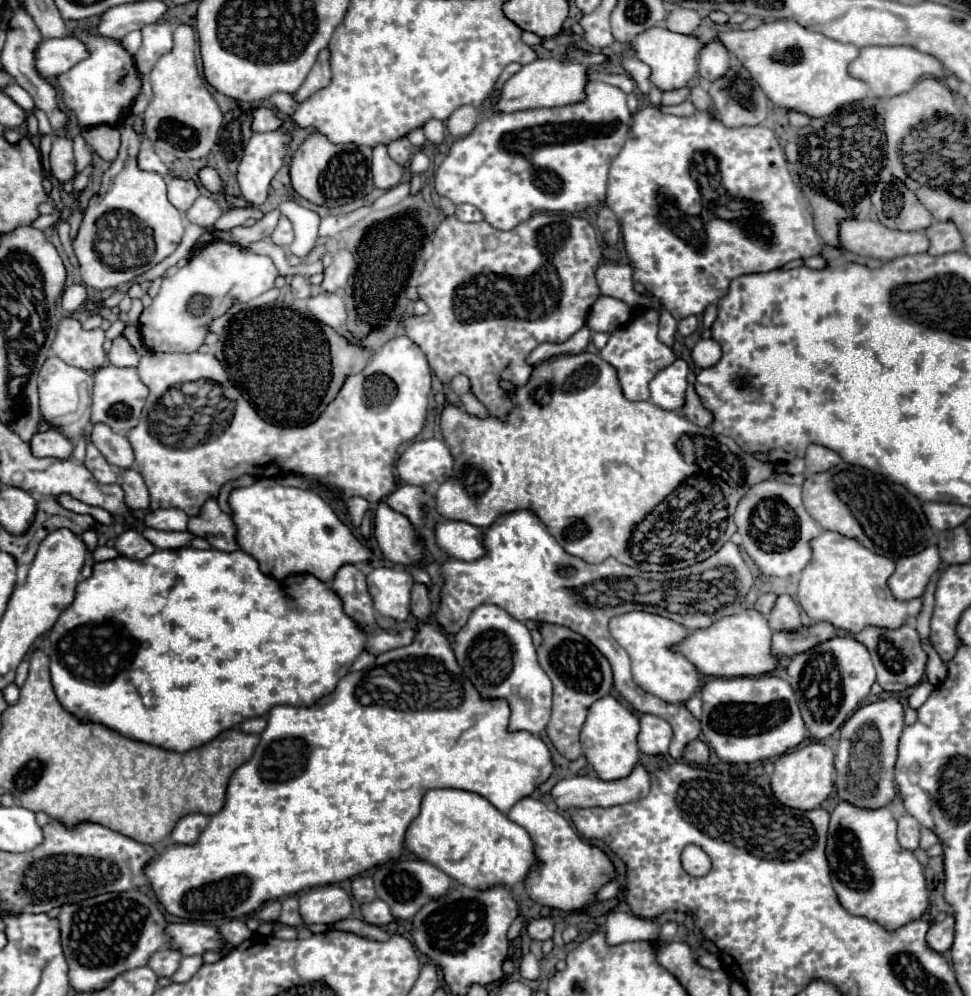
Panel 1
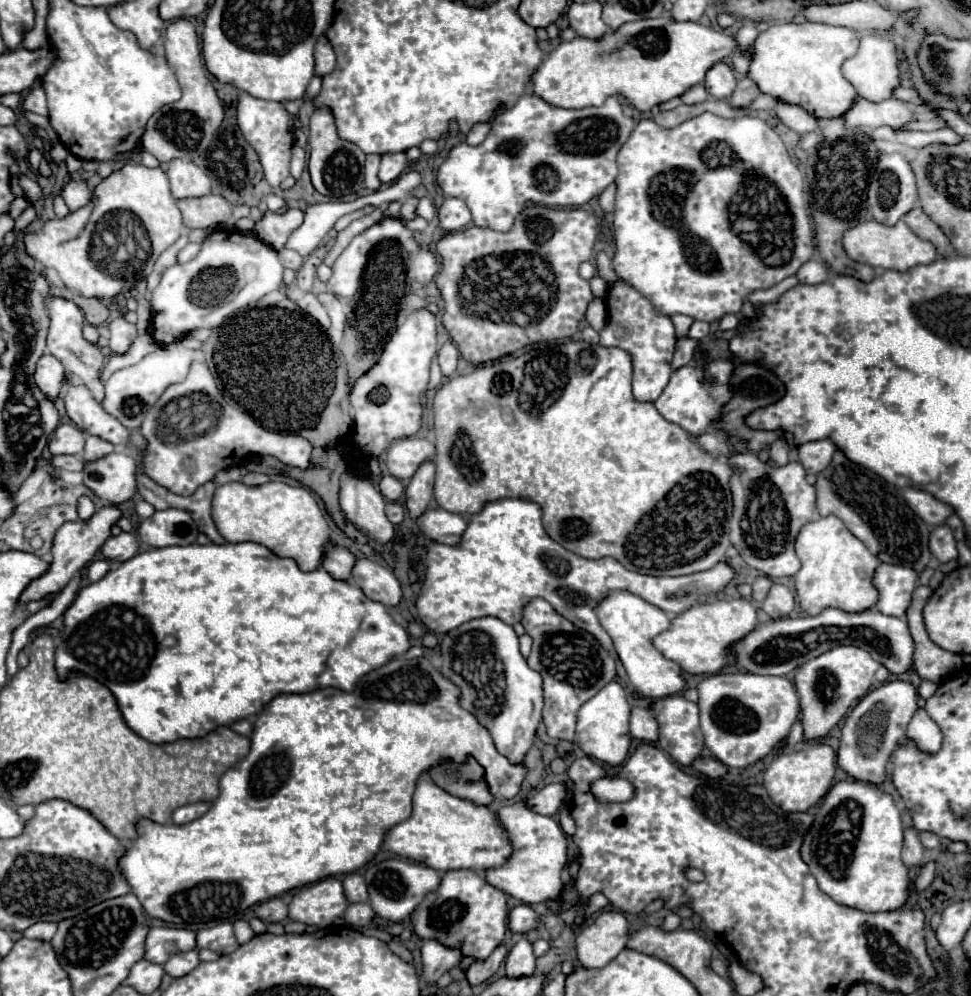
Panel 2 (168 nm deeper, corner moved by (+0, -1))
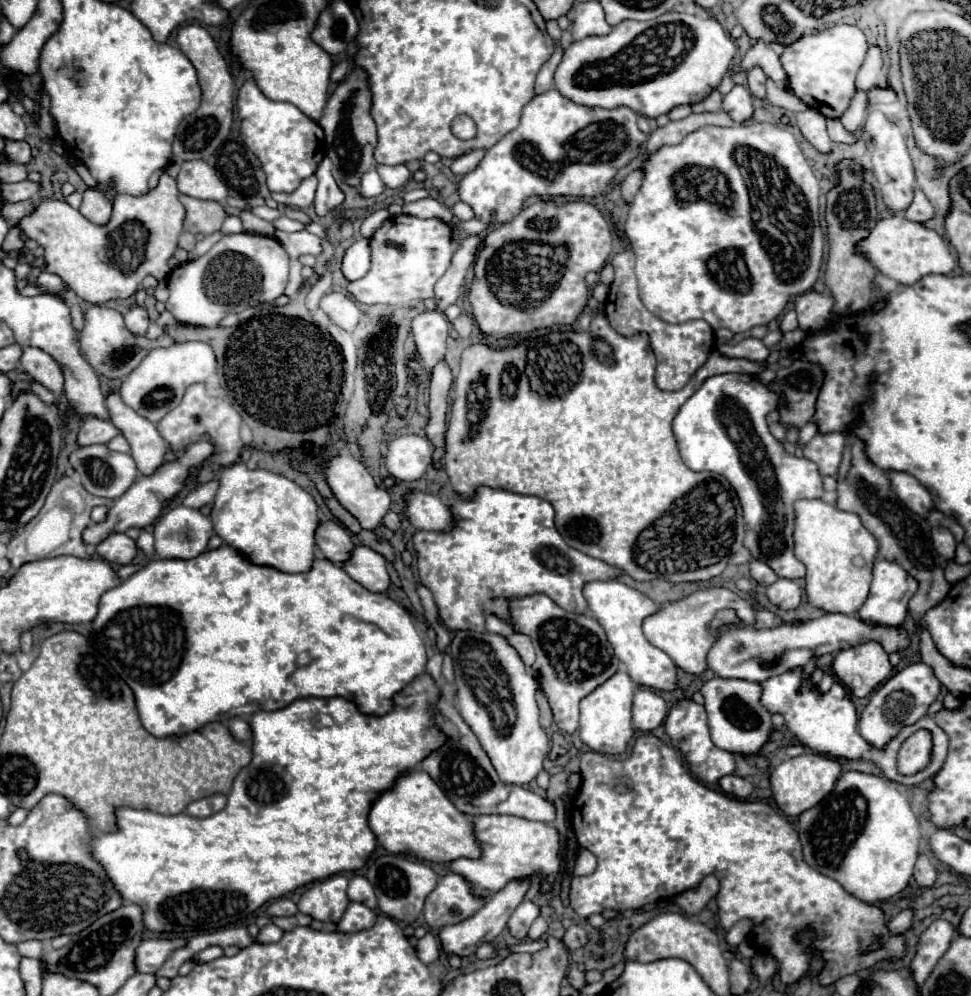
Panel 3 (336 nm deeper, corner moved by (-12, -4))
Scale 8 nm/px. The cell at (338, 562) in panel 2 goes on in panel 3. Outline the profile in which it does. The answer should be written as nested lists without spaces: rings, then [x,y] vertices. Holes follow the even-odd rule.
[[[325,522],[317,528],[317,548],[323,558],[331,560],[333,564],[343,564],[353,554],[353,540],[345,528],[337,526],[335,522]]]

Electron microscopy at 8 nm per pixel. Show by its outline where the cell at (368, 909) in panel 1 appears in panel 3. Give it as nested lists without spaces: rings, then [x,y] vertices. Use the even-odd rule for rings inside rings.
[[[351,902],[349,908],[345,910],[343,918],[337,922],[337,930],[339,932],[361,932],[361,930],[369,930],[375,924],[377,912],[367,908],[365,904],[359,902]]]

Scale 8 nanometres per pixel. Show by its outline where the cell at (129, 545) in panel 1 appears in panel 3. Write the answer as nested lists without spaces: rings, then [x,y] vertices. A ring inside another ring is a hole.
[[[113,534],[107,540],[103,540],[97,548],[95,548],[107,562],[115,562],[115,564],[131,564],[133,558],[137,556],[139,548],[135,544],[133,538],[129,538],[127,534]]]

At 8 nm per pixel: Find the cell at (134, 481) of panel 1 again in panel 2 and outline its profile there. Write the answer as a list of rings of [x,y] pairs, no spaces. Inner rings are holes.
[[[125,451],[109,453],[99,461],[87,461],[81,473],[83,483],[103,501],[119,505],[137,493],[137,463]]]

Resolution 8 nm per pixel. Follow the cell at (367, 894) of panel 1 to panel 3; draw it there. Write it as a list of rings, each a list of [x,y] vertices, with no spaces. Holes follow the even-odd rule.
[[[355,876],[355,878],[349,880],[347,896],[349,896],[351,902],[361,902],[361,904],[367,904],[369,908],[377,906],[377,898],[375,898],[375,892],[373,892],[373,886],[365,876]]]

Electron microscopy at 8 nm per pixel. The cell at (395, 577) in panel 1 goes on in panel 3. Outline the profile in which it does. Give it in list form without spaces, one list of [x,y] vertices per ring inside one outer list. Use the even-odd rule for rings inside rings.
[[[357,546],[353,558],[341,564],[341,568],[361,586],[371,592],[387,592],[391,586],[389,572],[385,568],[385,558],[367,546]]]

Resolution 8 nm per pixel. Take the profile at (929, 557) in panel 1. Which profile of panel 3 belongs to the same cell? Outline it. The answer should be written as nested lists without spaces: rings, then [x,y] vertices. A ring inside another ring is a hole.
[[[877,558],[869,598],[859,610],[861,620],[887,626],[903,624],[909,598],[913,598],[917,588],[919,582],[907,576],[907,572],[899,568],[899,564]]]

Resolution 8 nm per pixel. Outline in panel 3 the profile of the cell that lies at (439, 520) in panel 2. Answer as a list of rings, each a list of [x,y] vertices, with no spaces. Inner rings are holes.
[[[413,492],[405,504],[405,514],[417,530],[449,532],[455,528],[455,514],[433,494]]]

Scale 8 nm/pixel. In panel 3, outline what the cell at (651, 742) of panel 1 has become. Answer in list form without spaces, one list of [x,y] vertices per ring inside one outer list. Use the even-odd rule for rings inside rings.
[[[637,690],[633,700],[633,726],[641,732],[653,732],[667,716],[665,700],[653,690]]]

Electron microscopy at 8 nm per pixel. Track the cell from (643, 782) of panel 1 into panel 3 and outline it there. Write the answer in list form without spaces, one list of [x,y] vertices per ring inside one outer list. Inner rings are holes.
[[[445,684],[443,696],[437,702],[435,708],[435,722],[437,726],[449,736],[447,744],[433,752],[427,760],[421,762],[421,770],[425,770],[447,794],[447,798],[469,816],[481,816],[481,814],[513,814],[527,820],[539,820],[539,822],[555,822],[555,804],[531,790],[525,790],[517,784],[503,784],[487,756],[483,752],[477,736],[471,732],[471,728],[463,722],[455,708],[455,686]]]

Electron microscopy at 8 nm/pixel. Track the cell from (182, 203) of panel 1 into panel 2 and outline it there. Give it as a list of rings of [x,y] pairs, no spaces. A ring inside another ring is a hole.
[[[175,159],[169,163],[167,177],[171,183],[171,193],[175,199],[203,197],[211,193],[211,179],[205,169],[197,167],[193,161]]]

